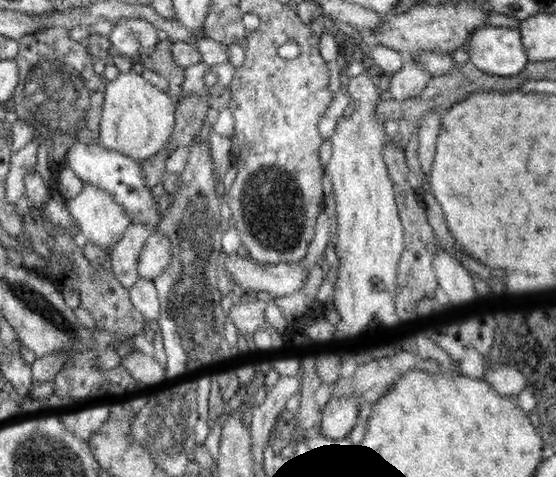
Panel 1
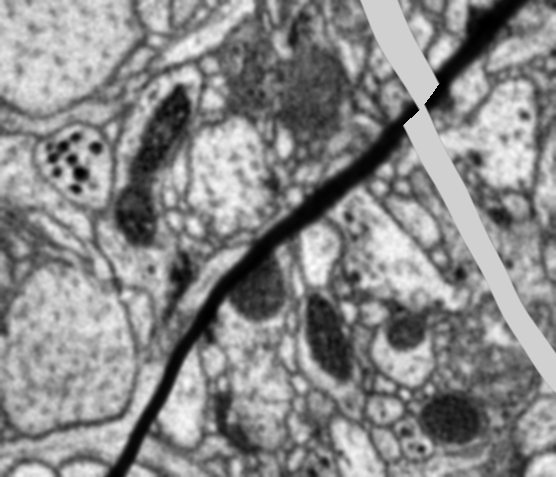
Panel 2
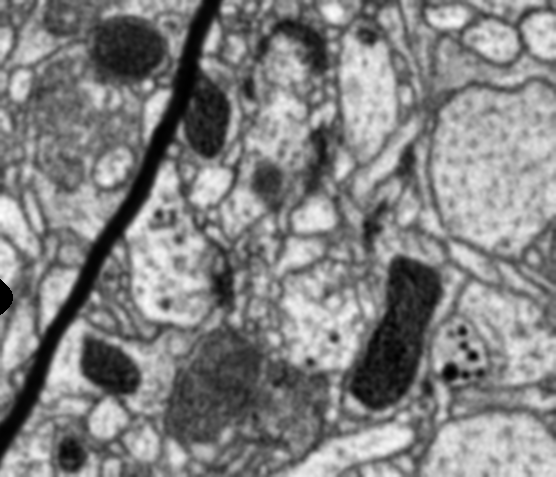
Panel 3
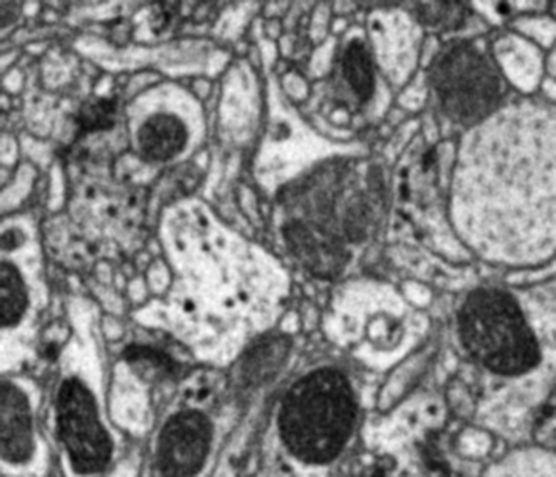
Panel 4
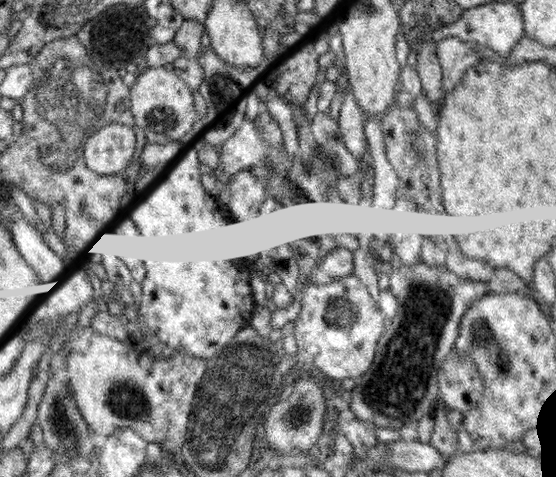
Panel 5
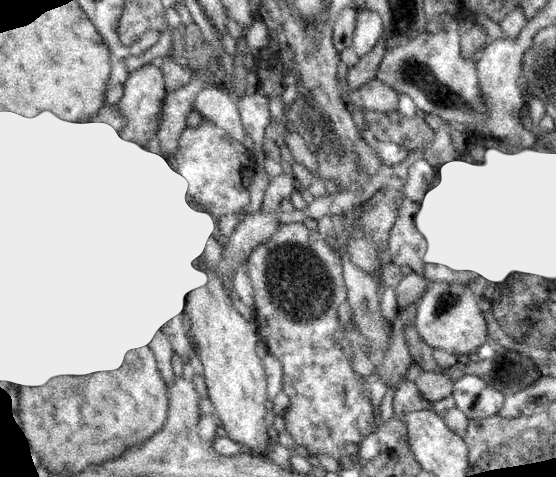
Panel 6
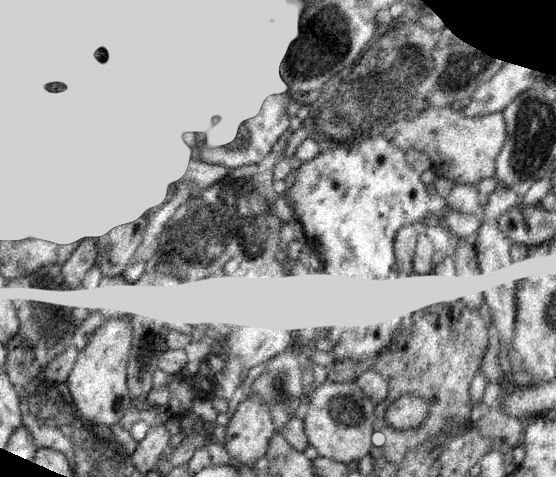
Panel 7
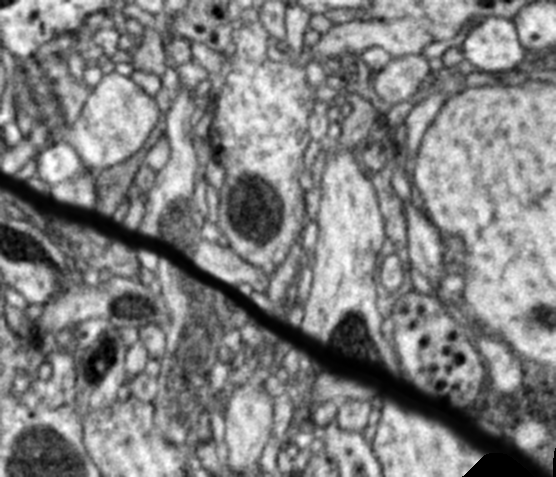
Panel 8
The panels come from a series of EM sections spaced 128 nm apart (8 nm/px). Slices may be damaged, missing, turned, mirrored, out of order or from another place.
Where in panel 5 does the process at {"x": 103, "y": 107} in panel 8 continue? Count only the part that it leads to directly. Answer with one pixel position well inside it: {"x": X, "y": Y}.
{"x": 162, "y": 104}

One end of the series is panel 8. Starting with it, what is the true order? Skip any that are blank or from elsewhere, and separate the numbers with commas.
8, 1, 6, 2, 3, 5, 7, 4

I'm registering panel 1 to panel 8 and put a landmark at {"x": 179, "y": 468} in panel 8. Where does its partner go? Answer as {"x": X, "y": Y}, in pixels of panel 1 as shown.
{"x": 170, "y": 469}

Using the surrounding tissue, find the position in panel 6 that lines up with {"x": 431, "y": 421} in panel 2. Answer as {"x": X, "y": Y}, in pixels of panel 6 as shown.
{"x": 487, "y": 380}

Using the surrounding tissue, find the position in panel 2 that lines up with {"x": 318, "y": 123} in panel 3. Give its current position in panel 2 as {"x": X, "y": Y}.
{"x": 212, "y": 348}

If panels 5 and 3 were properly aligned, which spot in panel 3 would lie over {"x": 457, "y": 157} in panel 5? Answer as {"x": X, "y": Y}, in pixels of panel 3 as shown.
{"x": 453, "y": 165}

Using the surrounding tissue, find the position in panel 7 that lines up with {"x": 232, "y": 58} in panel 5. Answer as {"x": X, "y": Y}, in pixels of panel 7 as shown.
{"x": 257, "y": 433}

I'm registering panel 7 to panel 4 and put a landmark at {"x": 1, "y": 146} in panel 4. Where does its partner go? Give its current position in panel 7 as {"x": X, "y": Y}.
{"x": 494, "y": 458}

